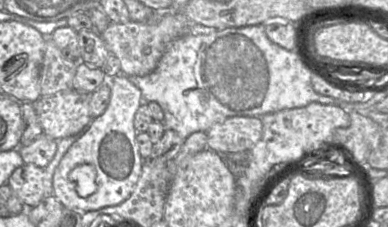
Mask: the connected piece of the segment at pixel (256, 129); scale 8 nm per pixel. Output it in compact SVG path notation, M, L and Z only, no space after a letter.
M229 117L206 132L207 148L217 153L250 151L260 140L262 131L261 117Z

